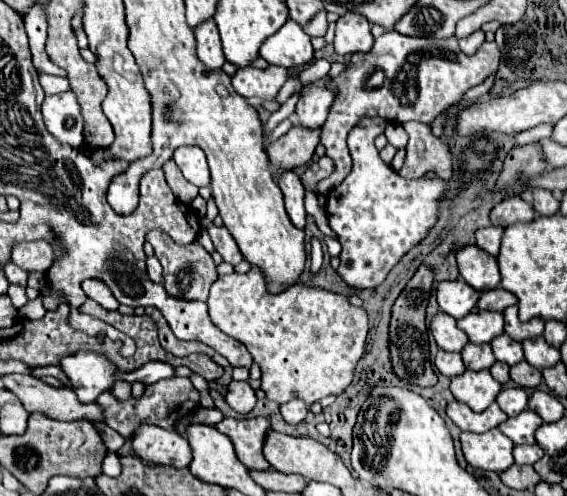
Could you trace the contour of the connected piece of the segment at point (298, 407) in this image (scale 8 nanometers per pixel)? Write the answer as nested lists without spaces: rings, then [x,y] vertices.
[[[290,400],[280,406],[280,412],[288,424],[300,424],[308,414],[308,406],[304,404],[304,400]]]

